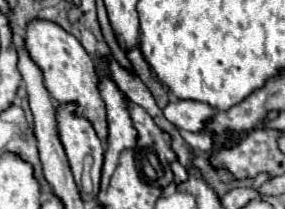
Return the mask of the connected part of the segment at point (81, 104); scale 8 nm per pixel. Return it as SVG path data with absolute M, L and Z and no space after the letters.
M32 19L26 25L24 45L26 45L26 51L30 53L30 59L40 67L44 75L44 87L48 89L48 93L56 101L74 101L78 105L78 113L82 113L82 117L86 117L94 125L98 137L106 141L108 137L106 107L98 93L98 75L94 69L94 61L82 49L82 43L72 33L68 33L66 29L62 29L60 25L52 21Z

